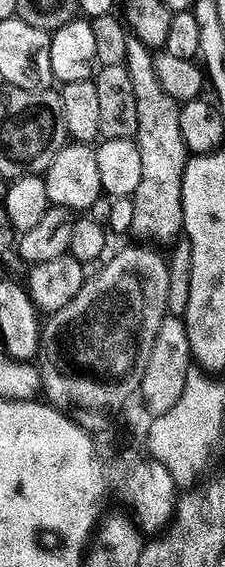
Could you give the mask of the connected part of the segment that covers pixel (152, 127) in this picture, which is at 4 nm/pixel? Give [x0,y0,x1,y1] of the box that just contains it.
[125,34,189,233]

